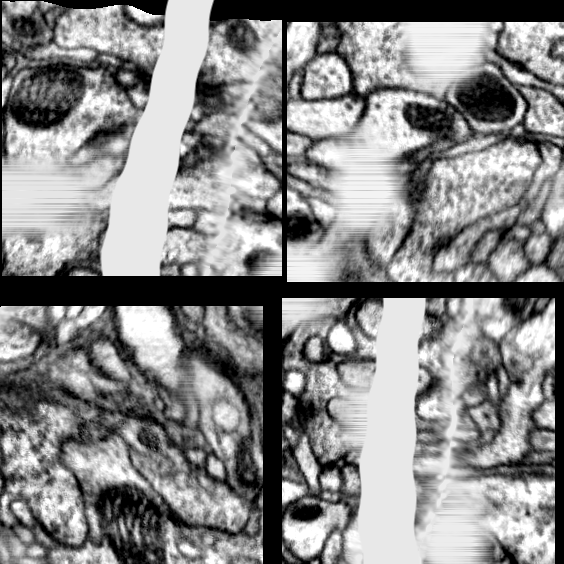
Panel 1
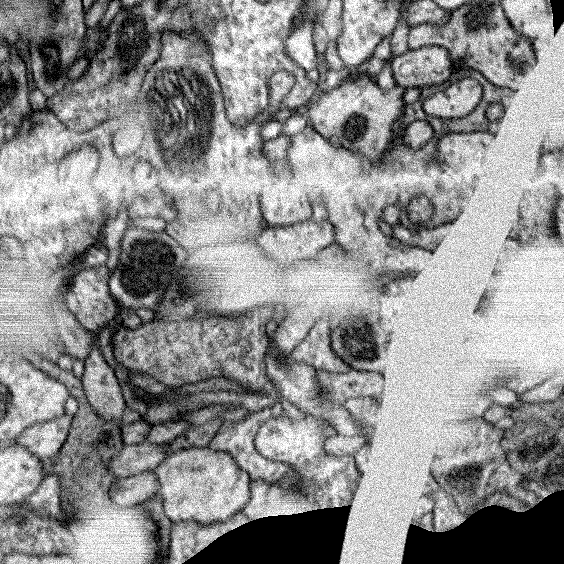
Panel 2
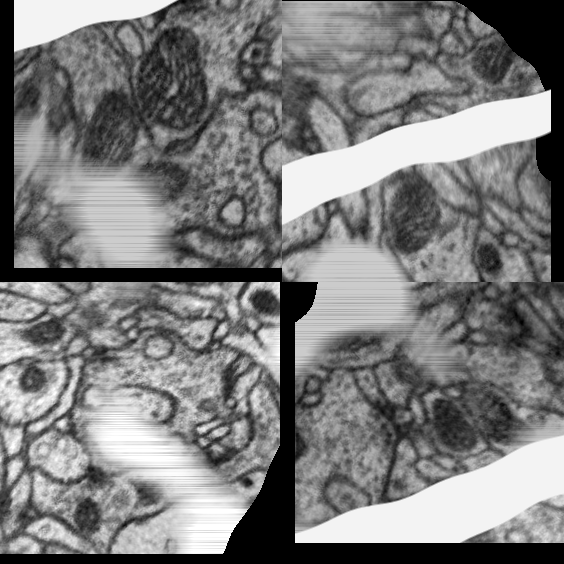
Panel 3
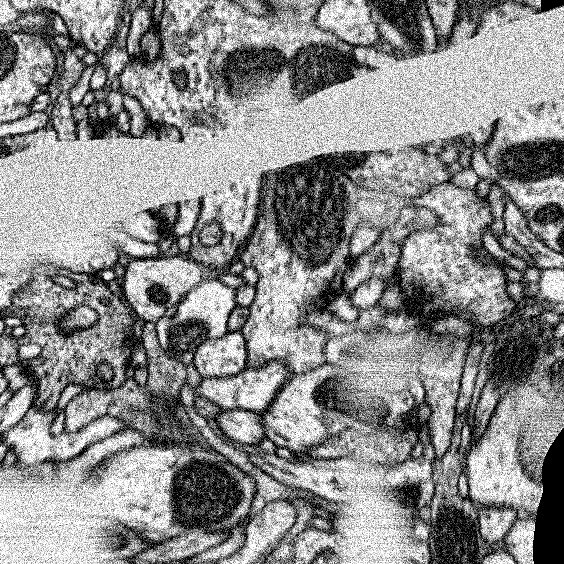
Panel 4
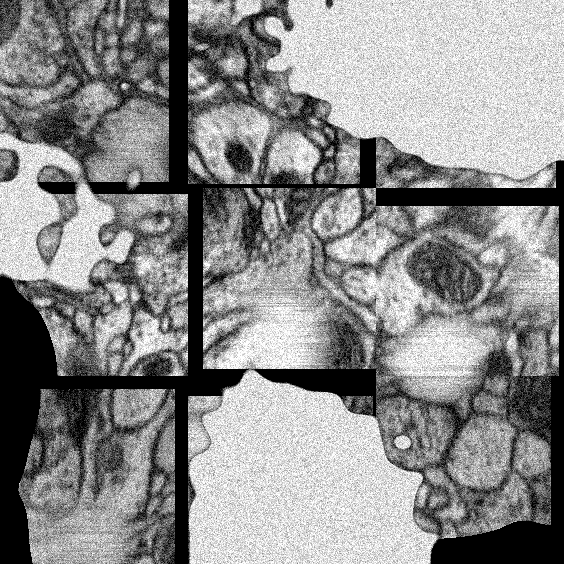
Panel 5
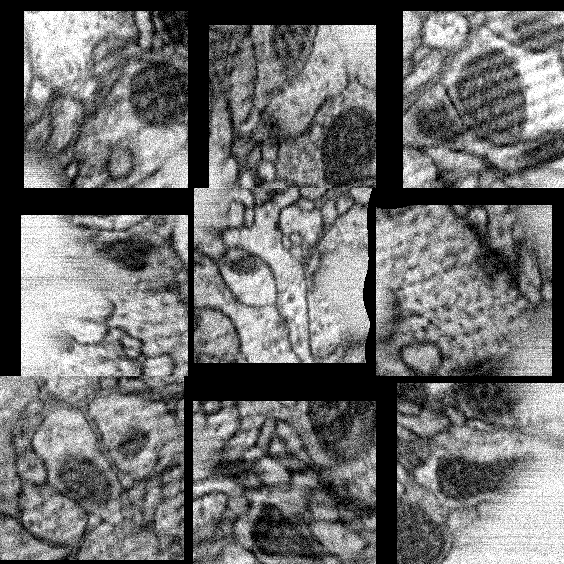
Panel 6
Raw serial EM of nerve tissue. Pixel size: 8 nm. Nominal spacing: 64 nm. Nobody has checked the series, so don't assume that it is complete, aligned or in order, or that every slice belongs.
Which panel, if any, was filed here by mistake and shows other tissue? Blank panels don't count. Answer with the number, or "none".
none

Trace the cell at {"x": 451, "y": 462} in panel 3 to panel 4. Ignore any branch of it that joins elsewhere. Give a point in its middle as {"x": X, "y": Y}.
{"x": 341, "y": 306}

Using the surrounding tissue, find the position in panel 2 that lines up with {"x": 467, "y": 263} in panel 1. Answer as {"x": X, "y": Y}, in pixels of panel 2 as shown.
{"x": 198, "y": 423}

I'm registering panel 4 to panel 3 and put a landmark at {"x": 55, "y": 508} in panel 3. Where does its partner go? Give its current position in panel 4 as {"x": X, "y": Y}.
{"x": 29, "y": 141}

